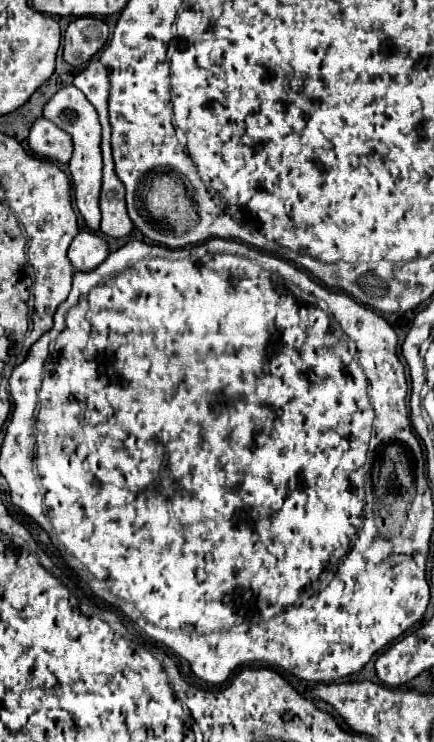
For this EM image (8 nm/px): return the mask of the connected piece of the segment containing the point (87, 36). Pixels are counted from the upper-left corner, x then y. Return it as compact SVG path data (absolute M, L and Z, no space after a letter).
M81 16L75 18L63 38L63 56L71 66L83 66L109 39L109 27L103 20Z

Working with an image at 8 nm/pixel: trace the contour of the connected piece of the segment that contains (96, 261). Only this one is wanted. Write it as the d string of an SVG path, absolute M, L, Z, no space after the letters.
M89 230L79 232L67 250L69 262L75 272L81 272L81 270L91 272L91 268L97 268L107 258L107 254L109 252L107 252L105 240L101 240L97 234Z

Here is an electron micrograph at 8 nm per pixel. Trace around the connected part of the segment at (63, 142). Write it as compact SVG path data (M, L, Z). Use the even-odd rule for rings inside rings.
M45 118L35 120L35 124L31 126L27 146L35 154L49 158L49 160L55 160L55 162L67 162L71 152L73 152L69 134L59 132L59 128Z

